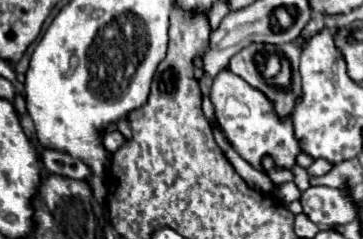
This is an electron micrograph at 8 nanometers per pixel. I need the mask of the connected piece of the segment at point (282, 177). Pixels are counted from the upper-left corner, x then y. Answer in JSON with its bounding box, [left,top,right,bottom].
[264,158,294,185]

